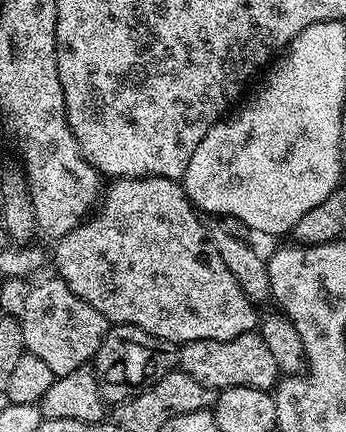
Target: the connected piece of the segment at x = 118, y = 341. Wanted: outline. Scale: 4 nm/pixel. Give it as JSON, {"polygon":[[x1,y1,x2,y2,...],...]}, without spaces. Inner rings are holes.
{"polygon":[[114,325,107,328,106,337,94,356,92,368,103,401,121,403,140,395,150,385,156,384,165,373,171,372,177,363,178,349,175,342,148,335,148,331,140,331,140,327]]}

